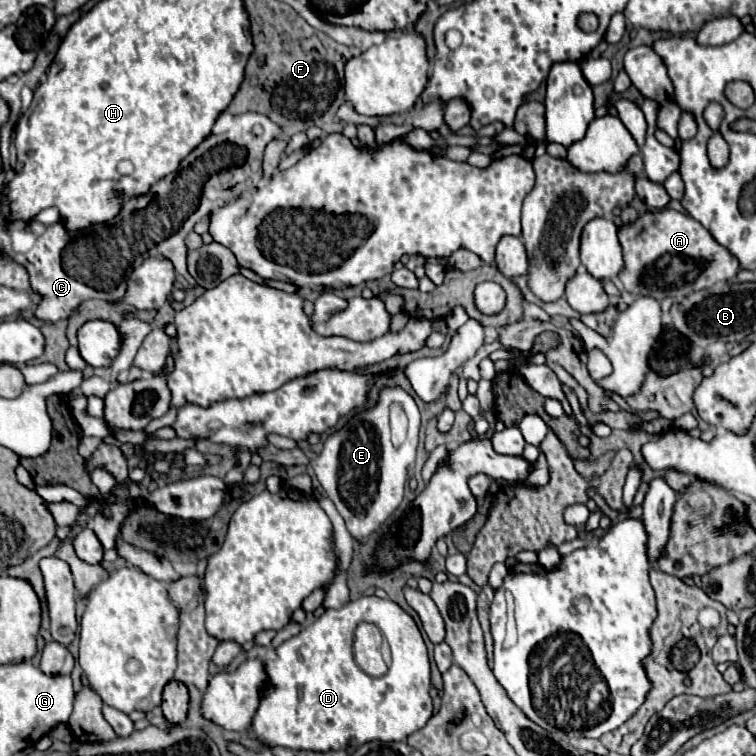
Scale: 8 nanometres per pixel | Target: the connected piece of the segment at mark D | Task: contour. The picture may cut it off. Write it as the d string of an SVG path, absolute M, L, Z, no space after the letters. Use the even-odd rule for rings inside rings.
M363 596L355 602L349 602L347 606L343 606L341 610L325 610L319 617L315 617L315 622L309 624L307 628L303 628L299 632L299 636L293 636L291 640L283 642L277 650L275 650L275 658L273 660L267 660L265 662L267 666L267 674L269 674L269 686L263 694L263 700L261 700L261 706L253 718L253 724L251 724L251 730L249 734L261 738L265 744L271 744L271 746L287 746L287 748L293 748L293 750L315 750L315 752L327 752L327 750L335 750L335 748L355 748L359 744L365 744L365 742L371 742L371 740L381 740L381 742L401 742L405 740L409 734L421 730L429 716L433 714L433 700L429 696L429 656L427 656L427 648L425 648L425 642L423 642L423 636L415 624L415 620L401 608L397 606L393 600L389 598L377 598L377 596ZM361 622L373 622L381 632L383 636L387 638L389 646L391 646L391 654L393 654L393 662L387 670L385 676L381 678L371 678L367 676L357 664L355 664L355 658L353 658L353 634Z

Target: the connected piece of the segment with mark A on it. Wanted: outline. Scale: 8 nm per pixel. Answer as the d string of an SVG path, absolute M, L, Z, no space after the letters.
M673 208L655 212L647 210L637 220L621 224L617 236L625 262L617 278L621 280L623 290L631 296L649 296L663 300L667 296L679 298L681 294L683 298L693 290L703 290L715 282L731 280L739 272L739 262L713 240L701 222Z

